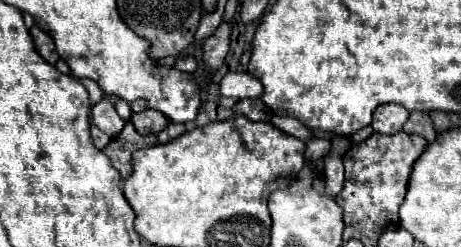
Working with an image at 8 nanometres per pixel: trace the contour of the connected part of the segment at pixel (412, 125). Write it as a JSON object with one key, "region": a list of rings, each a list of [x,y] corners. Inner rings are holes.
{"region":[[[412,112],[408,122],[404,124],[404,132],[408,132],[408,134],[420,134],[428,142],[434,142],[436,136],[438,136],[428,112]]]}

